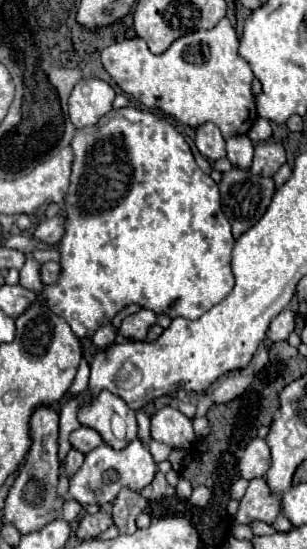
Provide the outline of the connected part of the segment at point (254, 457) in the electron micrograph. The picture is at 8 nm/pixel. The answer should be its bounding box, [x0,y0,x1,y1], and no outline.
[239,437,271,479]

